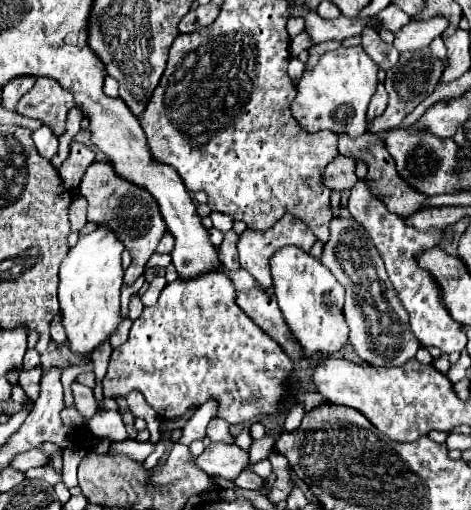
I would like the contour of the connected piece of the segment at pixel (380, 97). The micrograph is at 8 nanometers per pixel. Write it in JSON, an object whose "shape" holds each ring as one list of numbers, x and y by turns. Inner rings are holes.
{"shape":[[379,83,377,93,373,95,373,99,371,99,371,103,369,103,367,119,369,119,369,121,373,121,375,117,379,117,379,115,385,111,385,107,387,107,387,91,385,91,383,83]]}

